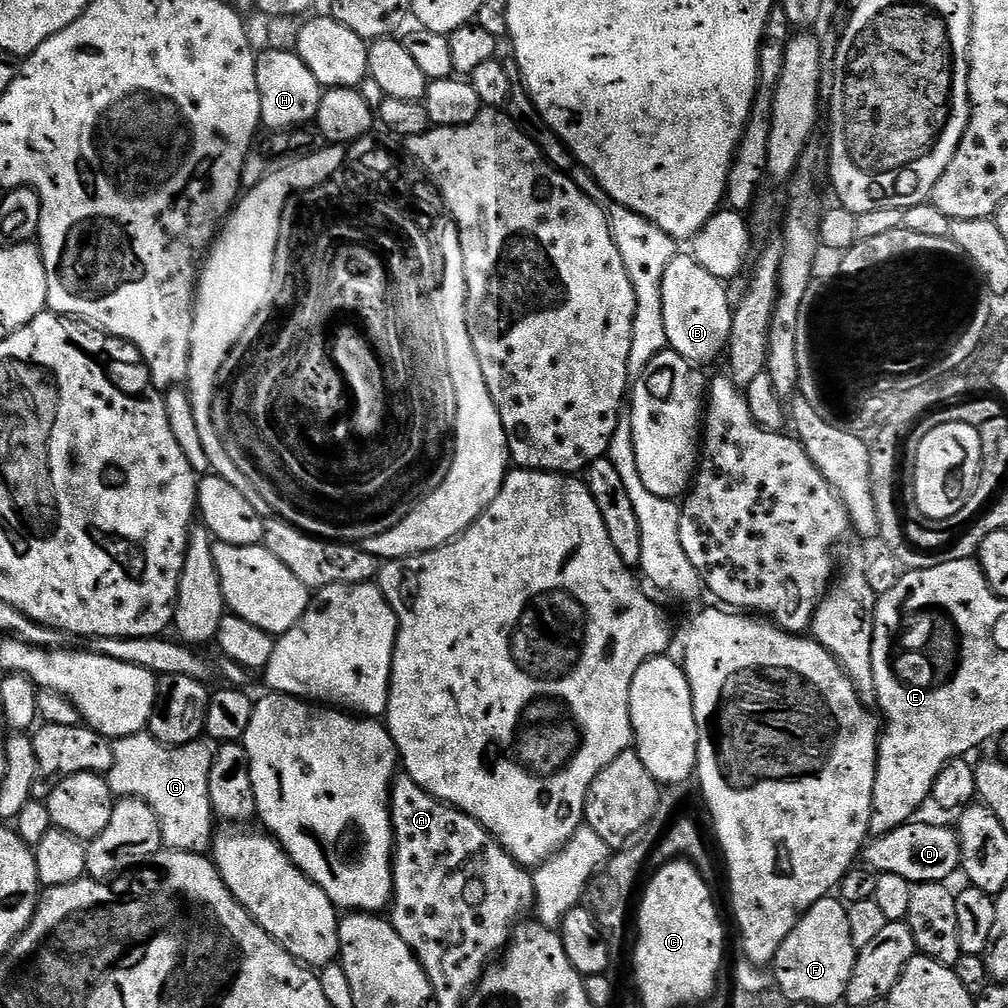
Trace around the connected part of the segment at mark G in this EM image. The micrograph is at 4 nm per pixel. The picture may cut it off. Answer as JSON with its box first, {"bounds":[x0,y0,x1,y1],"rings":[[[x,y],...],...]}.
{"bounds":[106,731,214,853],"rings":[[[147,731],[133,736],[121,736],[113,743],[114,762],[112,769],[106,773],[106,779],[113,797],[137,796],[145,800],[158,814],[160,838],[165,849],[173,852],[207,853],[214,839],[214,813],[210,802],[210,766],[213,749],[204,742],[194,744],[163,744],[153,738]]]}

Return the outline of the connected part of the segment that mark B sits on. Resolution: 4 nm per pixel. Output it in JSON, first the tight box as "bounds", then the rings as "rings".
{"bounds":[662,253,733,366],"rings":[[[677,253],[663,274],[662,296],[663,296],[663,317],[666,325],[666,336],[669,349],[678,353],[680,357],[696,366],[704,366],[704,363],[710,362],[723,355],[727,342],[729,340],[730,326],[733,324],[733,303],[726,290],[727,285],[720,281],[705,267],[692,257],[691,253]]]}

